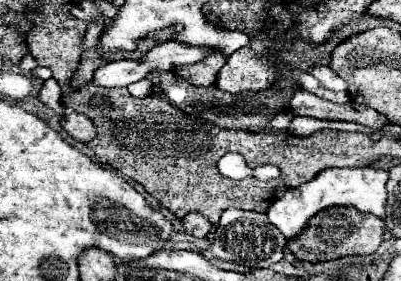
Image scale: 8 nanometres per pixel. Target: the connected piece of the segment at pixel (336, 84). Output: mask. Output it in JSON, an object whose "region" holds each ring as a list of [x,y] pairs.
{"region":[[[314,67],[314,69],[312,69],[312,75],[314,75],[326,89],[332,89],[332,91],[346,91],[346,89],[348,89],[346,81],[342,81],[338,75],[334,75],[332,69],[328,69],[328,67]]]}

